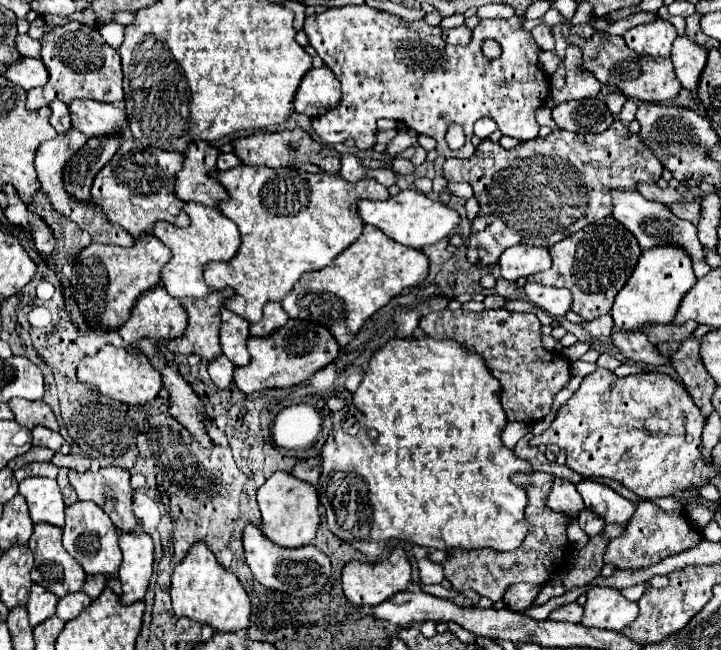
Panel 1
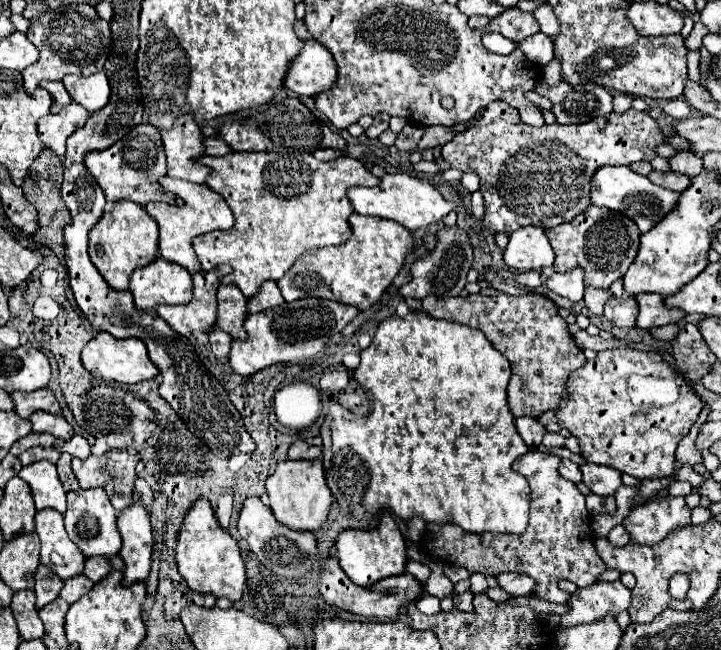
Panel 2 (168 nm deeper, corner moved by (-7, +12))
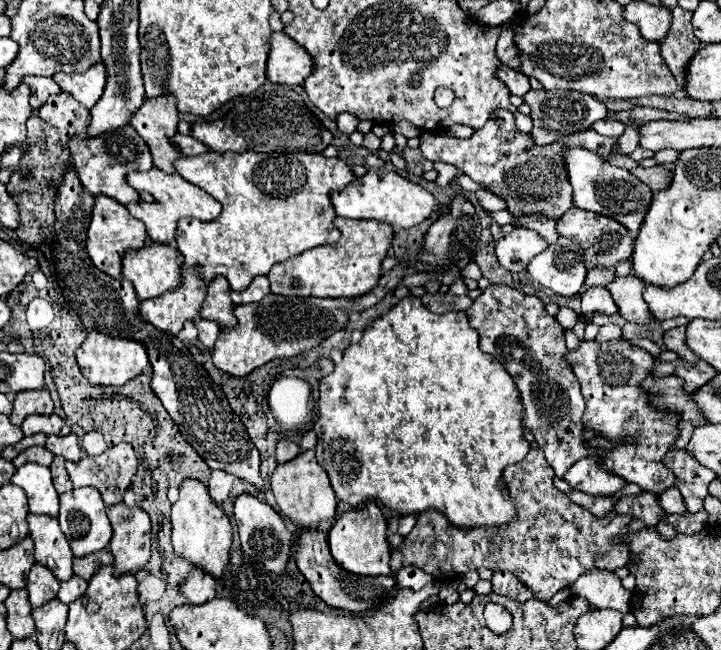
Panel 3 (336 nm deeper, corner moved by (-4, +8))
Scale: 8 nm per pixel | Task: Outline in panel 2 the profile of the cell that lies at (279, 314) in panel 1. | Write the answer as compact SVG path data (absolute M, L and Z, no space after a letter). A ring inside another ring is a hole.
M265 282L265 284L261 286L261 290L259 290L253 298L249 298L247 308L249 308L249 314L257 314L257 312L261 312L261 310L275 308L275 306L279 306L279 304L283 304L283 302L285 302L285 300L283 300L283 296L281 296L279 286L277 286L275 282Z

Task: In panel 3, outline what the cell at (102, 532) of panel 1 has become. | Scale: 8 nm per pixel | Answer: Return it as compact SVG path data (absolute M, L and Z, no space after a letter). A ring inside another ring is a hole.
M92 486L78 488L78 490L74 488L70 492L60 494L58 522L60 522L60 528L62 528L64 536L70 542L70 548L72 548L74 556L86 556L86 554L98 552L98 550L106 548L110 538L112 538L112 528L110 528L110 520L106 516L106 506L100 498L100 492Z

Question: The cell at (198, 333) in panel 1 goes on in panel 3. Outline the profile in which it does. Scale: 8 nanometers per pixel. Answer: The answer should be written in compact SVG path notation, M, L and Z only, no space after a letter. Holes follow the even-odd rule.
M184 268L180 288L152 300L142 300L138 312L142 320L150 322L154 328L178 334L186 320L198 318L204 298L206 282L198 276L198 272L192 272L192 268Z

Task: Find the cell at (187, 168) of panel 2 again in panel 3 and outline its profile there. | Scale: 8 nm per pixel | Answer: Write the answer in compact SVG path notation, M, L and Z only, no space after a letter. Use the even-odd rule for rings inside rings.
M172 96L160 98L146 98L142 108L136 110L130 118L130 126L138 132L142 140L146 140L152 162L156 168L164 170L166 174L174 174L174 160L180 158L180 152L170 144L170 136L176 134L178 112L176 100Z

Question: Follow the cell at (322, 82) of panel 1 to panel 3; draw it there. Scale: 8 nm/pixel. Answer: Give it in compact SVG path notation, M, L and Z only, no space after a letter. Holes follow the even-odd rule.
M272 32L266 64L268 80L276 84L300 86L312 72L312 66L314 62L302 46L298 46L292 38L284 36L284 32Z

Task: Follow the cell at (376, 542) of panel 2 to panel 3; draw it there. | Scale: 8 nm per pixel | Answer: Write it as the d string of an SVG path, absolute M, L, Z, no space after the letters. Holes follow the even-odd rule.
M374 500L368 504L344 512L328 532L328 542L334 560L348 572L364 576L388 576L390 570L390 546L386 540L386 520Z

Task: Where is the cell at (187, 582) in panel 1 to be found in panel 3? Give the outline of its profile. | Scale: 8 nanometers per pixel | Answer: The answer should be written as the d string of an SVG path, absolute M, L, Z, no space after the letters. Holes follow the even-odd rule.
M186 478L180 484L180 496L172 504L172 546L174 552L186 558L190 564L206 570L210 576L220 578L224 566L230 558L230 544L232 544L232 526L228 516L216 502L210 498L208 488L194 478Z

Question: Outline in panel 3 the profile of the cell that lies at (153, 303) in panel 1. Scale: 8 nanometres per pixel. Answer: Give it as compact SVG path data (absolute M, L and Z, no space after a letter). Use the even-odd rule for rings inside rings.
M146 244L122 256L122 276L134 284L140 300L180 286L180 270L182 256L174 244Z

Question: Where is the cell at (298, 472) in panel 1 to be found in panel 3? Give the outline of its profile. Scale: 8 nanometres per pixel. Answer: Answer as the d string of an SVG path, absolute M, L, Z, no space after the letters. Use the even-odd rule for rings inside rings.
M280 440L278 444L276 444L276 460L278 460L278 464L284 464L284 462L290 462L294 456L298 456L302 450L300 450L300 446L296 444L296 442L292 442L292 440Z

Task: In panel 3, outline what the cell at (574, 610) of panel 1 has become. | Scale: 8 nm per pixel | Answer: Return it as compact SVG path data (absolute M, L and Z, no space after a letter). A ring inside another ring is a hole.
M542 448L530 450L522 462L508 466L502 478L518 508L514 520L494 528L458 528L452 526L442 512L428 508L424 514L418 514L416 526L402 544L392 550L392 574L396 576L402 566L416 566L434 578L440 574L448 580L452 574L462 576L468 570L478 570L482 566L490 570L500 568L518 576L536 598L548 602L560 588L572 586L574 580L588 570L616 570L628 566L628 544L618 538L630 532L628 526L634 518L616 512L598 518L576 506L554 486L554 472L546 462Z

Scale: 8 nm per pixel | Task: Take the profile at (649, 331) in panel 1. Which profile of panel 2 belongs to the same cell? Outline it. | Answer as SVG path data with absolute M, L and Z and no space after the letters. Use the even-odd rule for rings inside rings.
M639 294L637 298L639 304L639 316L637 316L637 326L651 330L655 326L665 326L665 324L681 324L685 318L685 312L679 308L667 308L663 304L663 298L657 294Z

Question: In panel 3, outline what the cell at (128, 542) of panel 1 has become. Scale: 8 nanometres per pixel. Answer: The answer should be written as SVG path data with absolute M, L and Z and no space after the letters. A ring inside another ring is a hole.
M124 502L108 508L112 522L110 552L114 554L114 574L122 576L134 568L144 568L150 560L150 518L142 508L128 508Z

